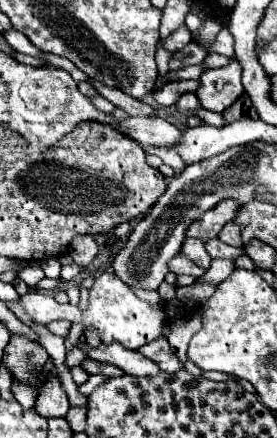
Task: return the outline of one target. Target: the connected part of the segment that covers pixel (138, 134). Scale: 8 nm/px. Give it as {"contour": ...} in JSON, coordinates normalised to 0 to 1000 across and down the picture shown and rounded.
{"contour":[[[458,267],[430,285],[444,304],[509,331],[625,336],[653,322],[653,299],[581,267]]]}

